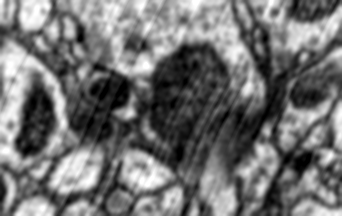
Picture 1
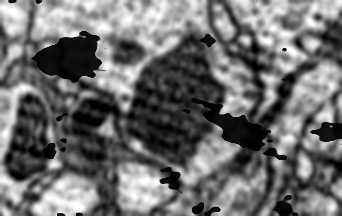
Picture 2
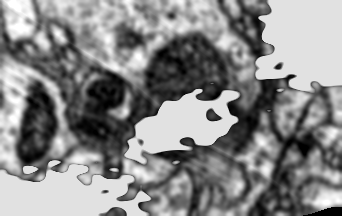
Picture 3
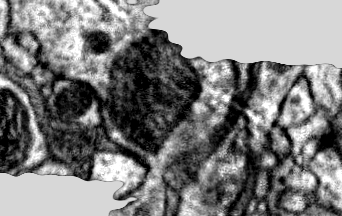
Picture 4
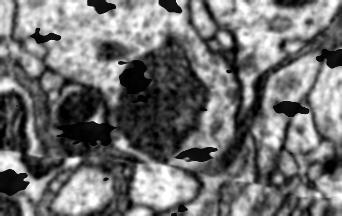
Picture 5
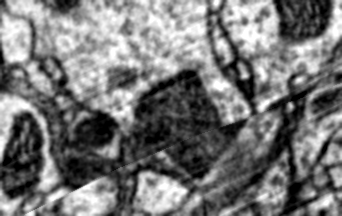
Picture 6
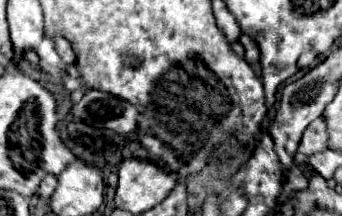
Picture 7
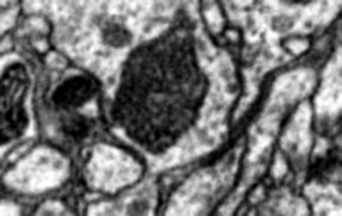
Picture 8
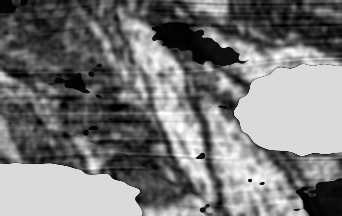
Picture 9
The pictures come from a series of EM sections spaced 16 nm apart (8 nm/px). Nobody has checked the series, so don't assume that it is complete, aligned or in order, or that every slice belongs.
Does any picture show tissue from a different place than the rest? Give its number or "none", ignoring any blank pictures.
9

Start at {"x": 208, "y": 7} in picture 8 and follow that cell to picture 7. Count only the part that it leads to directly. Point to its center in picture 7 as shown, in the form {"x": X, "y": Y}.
{"x": 230, "y": 27}

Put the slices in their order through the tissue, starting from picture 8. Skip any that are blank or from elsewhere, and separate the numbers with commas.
8, 2, 5, 4, 6, 7, 3, 1

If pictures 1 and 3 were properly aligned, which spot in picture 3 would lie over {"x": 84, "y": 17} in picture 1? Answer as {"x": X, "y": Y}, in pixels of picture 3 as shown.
{"x": 73, "y": 20}

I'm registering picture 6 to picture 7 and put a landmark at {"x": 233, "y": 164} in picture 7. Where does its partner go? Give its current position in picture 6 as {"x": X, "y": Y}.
{"x": 245, "y": 177}

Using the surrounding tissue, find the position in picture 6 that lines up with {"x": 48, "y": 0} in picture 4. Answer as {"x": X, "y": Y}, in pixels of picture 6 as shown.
{"x": 73, "y": 29}

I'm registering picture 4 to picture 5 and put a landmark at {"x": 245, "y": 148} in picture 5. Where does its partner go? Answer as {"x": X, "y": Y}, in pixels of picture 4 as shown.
{"x": 235, "y": 129}

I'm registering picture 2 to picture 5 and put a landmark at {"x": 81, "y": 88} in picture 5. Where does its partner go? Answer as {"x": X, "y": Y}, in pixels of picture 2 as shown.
{"x": 96, "y": 94}

